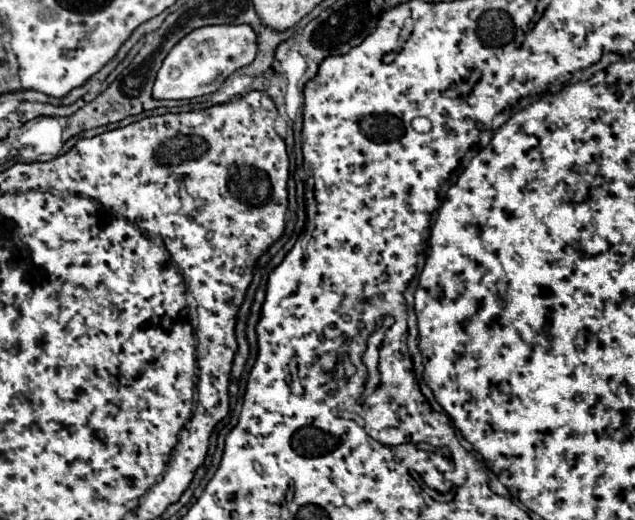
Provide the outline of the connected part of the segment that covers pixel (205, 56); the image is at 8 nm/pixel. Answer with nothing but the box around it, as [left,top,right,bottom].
[155,26,257,98]

